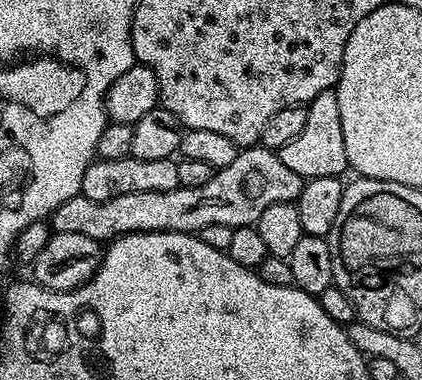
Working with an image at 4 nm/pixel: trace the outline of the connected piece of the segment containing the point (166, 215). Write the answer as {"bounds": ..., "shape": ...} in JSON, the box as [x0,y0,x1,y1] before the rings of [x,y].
{"bounds":[51,145,302,241],"shape":[[[254,145],[238,150],[231,165],[216,168],[211,181],[195,189],[176,187],[167,193],[123,193],[123,197],[111,197],[111,201],[91,201],[80,194],[71,197],[54,209],[51,227],[59,233],[83,233],[83,237],[98,241],[144,231],[200,233],[212,223],[231,228],[251,227],[267,205],[296,201],[302,186],[301,175],[287,169],[278,152]]]}

